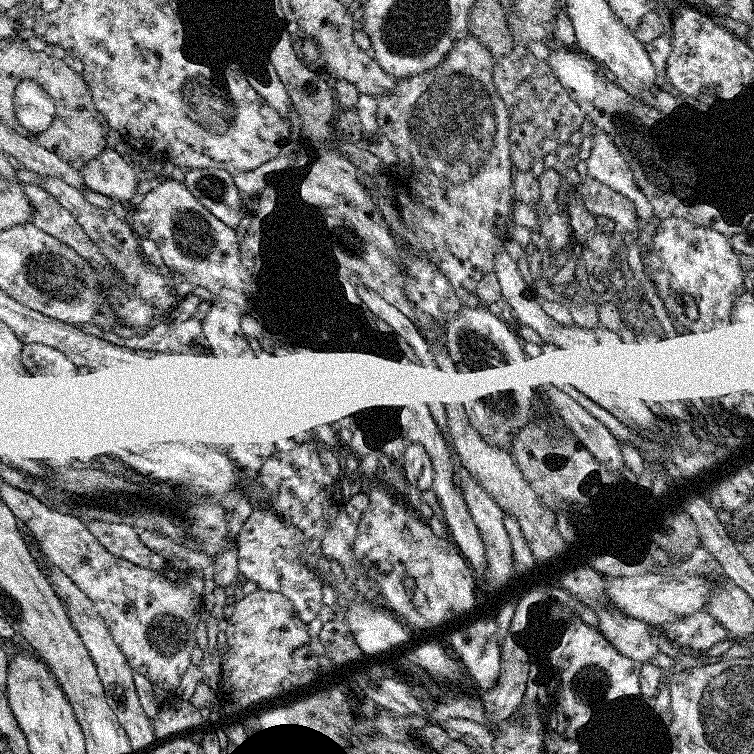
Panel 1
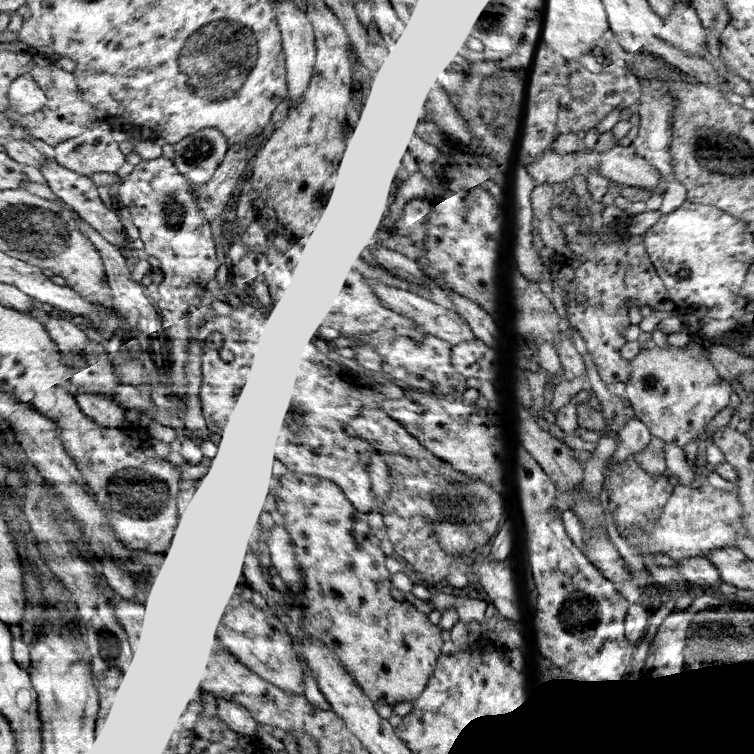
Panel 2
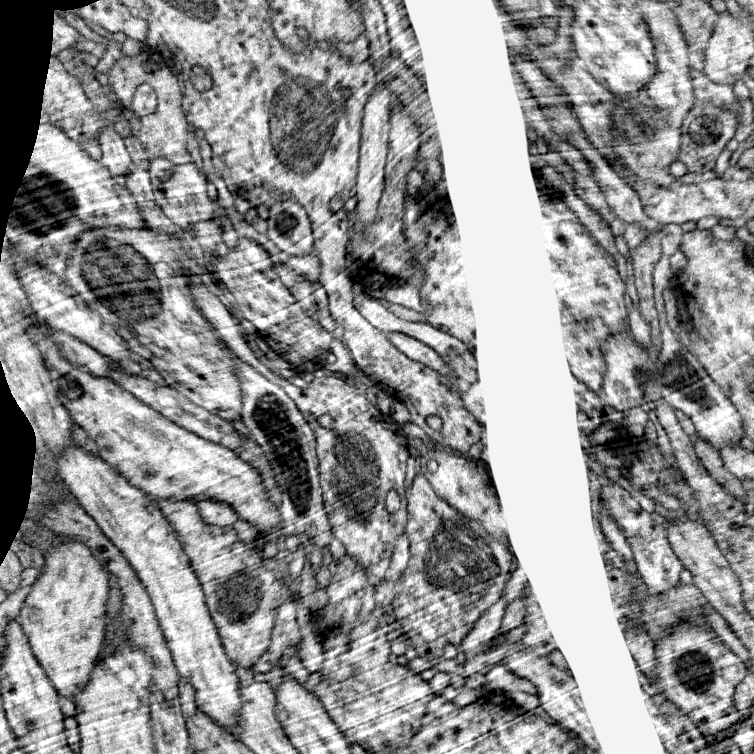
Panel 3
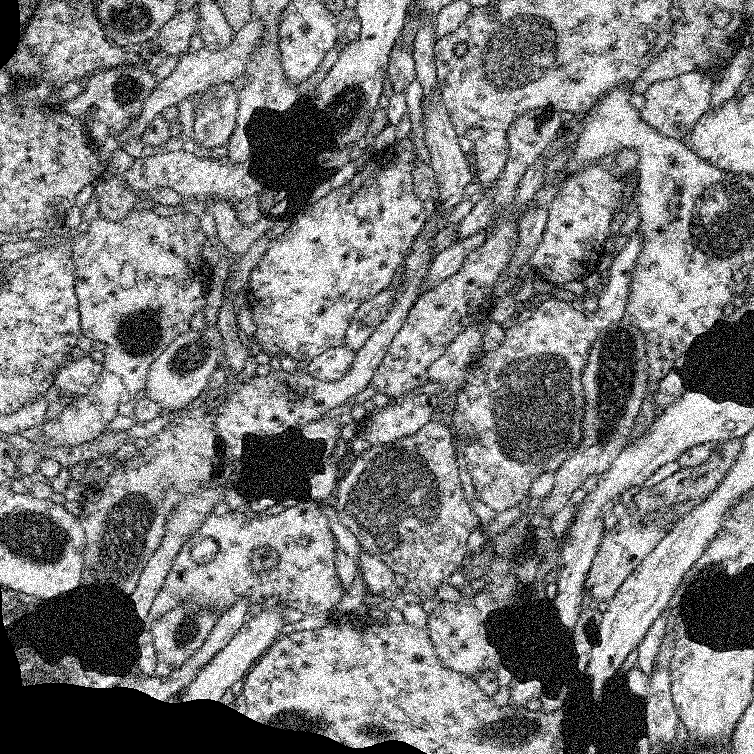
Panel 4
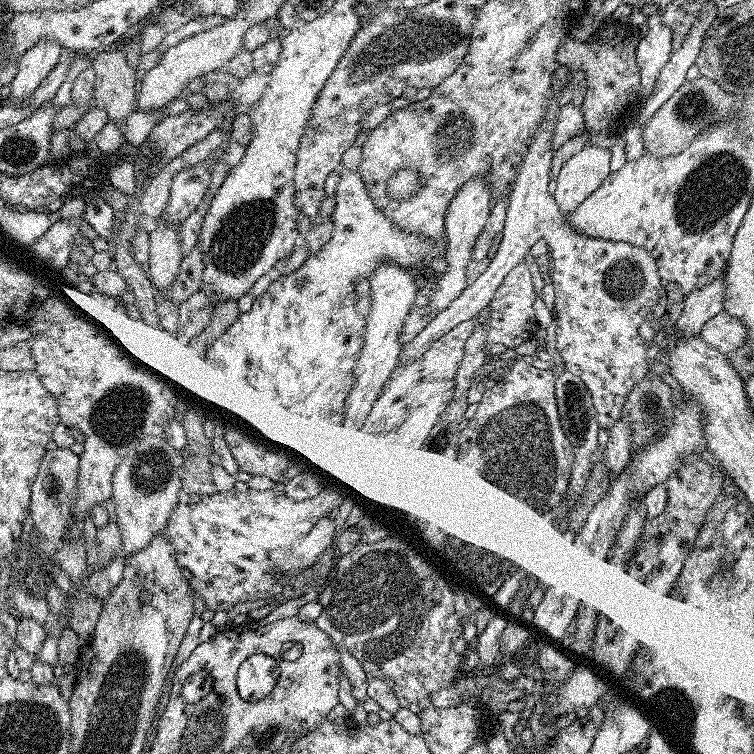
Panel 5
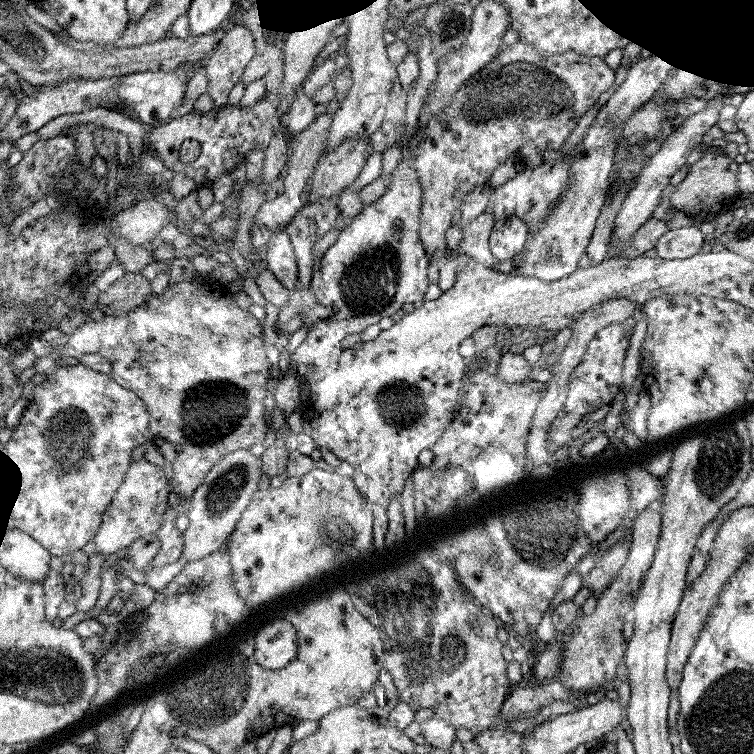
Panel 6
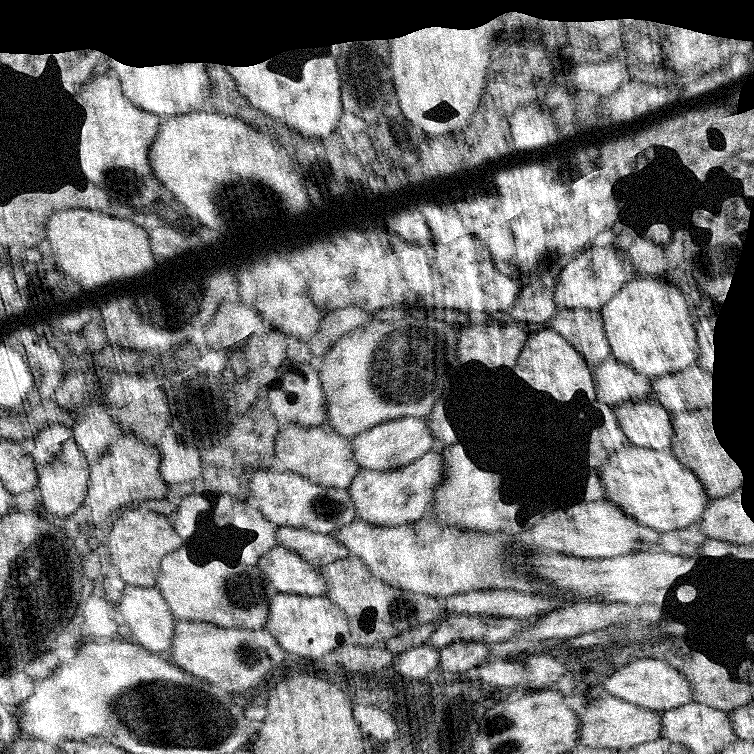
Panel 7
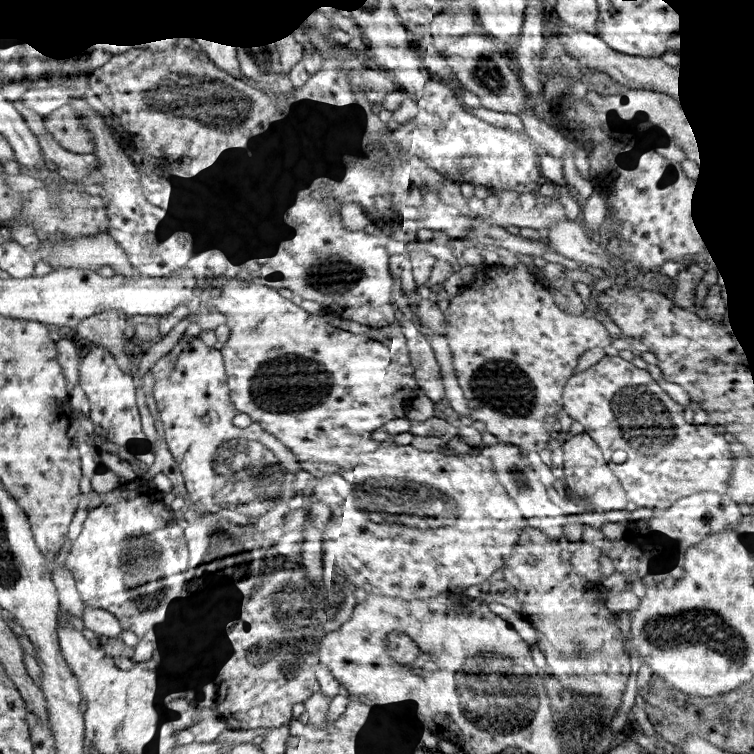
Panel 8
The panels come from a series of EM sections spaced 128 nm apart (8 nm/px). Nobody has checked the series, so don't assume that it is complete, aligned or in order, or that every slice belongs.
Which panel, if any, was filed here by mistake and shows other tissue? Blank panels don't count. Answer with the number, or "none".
7

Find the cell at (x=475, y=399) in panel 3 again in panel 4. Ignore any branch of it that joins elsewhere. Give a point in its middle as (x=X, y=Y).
(x=328, y=367)

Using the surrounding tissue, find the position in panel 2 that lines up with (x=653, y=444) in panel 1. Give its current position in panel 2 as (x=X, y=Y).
(x=602, y=332)

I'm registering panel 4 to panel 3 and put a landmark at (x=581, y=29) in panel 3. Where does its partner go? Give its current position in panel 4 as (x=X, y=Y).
(x=338, y=21)

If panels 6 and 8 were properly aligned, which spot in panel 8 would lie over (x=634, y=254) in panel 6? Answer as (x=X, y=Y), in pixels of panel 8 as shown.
(x=66, y=264)

